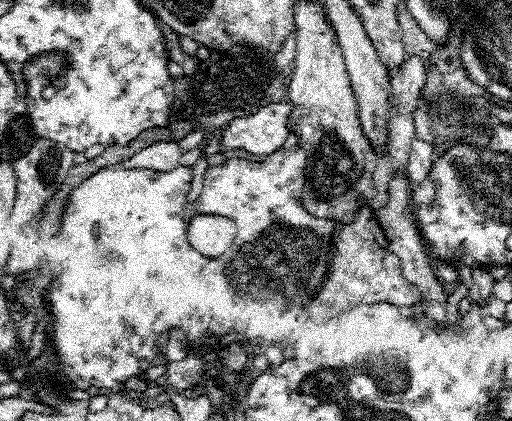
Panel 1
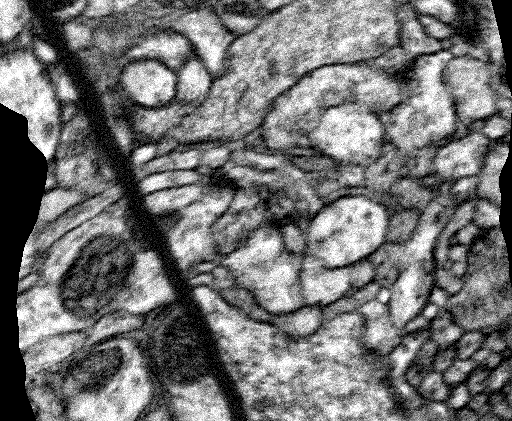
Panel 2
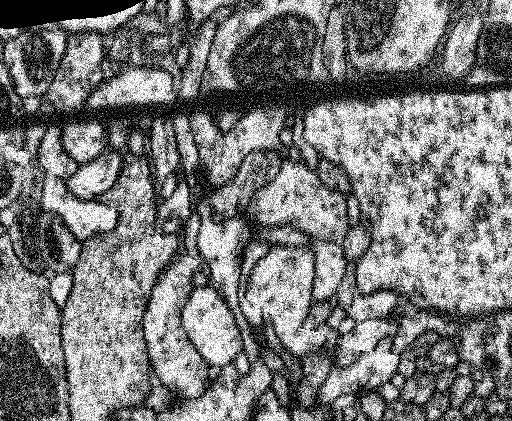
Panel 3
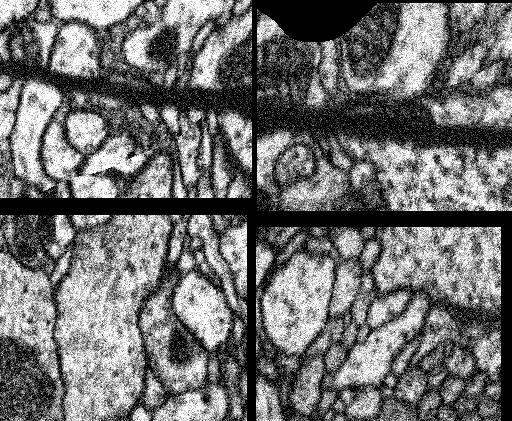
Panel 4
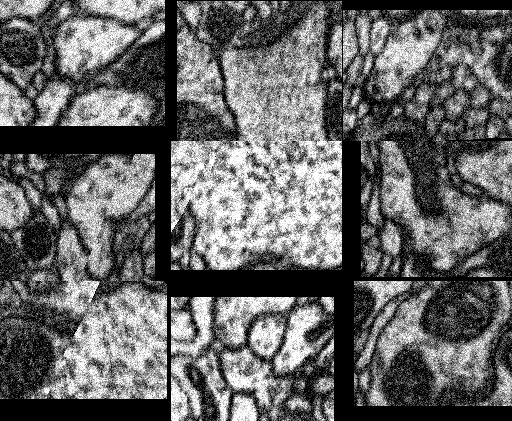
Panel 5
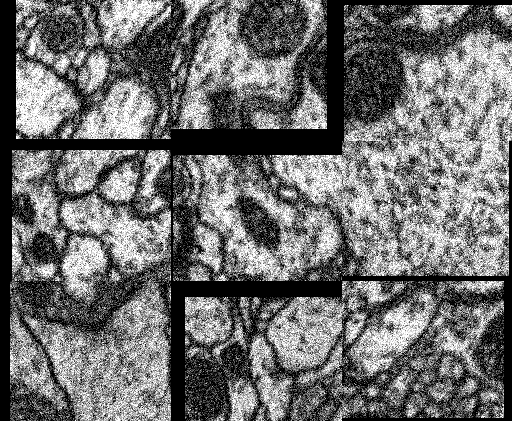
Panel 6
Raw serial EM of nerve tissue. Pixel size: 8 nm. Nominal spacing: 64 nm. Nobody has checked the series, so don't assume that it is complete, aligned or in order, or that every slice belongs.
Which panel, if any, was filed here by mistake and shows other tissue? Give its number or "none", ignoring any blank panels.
1

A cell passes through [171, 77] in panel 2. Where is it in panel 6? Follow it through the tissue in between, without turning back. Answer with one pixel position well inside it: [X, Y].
[118, 187]

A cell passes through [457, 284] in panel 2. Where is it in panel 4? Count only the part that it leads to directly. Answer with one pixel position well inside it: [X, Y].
[369, 402]

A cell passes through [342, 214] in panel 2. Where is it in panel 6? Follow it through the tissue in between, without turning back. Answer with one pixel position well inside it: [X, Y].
[303, 331]

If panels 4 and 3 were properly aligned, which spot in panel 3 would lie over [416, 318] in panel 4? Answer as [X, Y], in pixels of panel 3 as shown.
[399, 313]

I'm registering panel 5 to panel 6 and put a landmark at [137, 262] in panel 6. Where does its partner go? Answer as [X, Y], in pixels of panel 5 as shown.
[279, 420]

